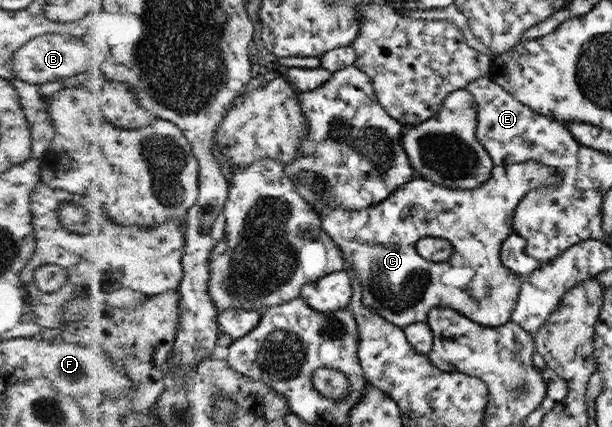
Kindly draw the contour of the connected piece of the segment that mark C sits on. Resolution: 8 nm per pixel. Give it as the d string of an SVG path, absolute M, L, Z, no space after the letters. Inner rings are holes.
M528 160L527 162L522 162L521 164L494 166L493 174L491 174L489 182L487 182L485 186L463 191L445 188L443 185L435 184L435 181L423 180L415 177L411 183L407 183L405 186L403 186L403 188L399 188L399 190L395 190L395 192L393 192L393 194L391 194L391 196L389 196L385 202L363 210L342 208L341 205L335 201L335 199L329 199L329 191L325 191L325 193L323 193L323 186L328 186L328 184L322 180L320 173L313 170L304 170L300 176L298 176L297 184L299 183L307 186L307 188L311 188L311 190L317 194L317 198L321 200L321 204L324 206L324 210L322 210L324 227L326 228L326 231L329 232L330 235L333 236L334 239L340 244L345 260L344 270L348 273L350 273L350 270L352 270L352 274L355 274L359 283L363 285L363 292L361 292L361 300L363 301L363 305L365 305L367 308L371 308L371 311L375 311L377 315L381 316L381 319L385 319L385 321L389 322L390 324L403 329L404 327L408 327L416 323L426 322L429 319L431 308L435 307L453 308L453 310L463 314L463 316L469 318L471 321L485 327L502 327L503 324L510 323L513 319L514 308L518 305L518 300L521 296L522 284L525 282L525 277L520 277L518 274L511 272L511 269L508 269L506 265L502 263L500 255L502 244L505 242L505 240L507 240L510 234L514 232L513 220L515 210L521 200L525 198L526 192L534 191L539 187L546 187L547 185L560 185L562 182L560 182L560 178L558 178L557 168L552 168L552 166L547 164L541 164L537 160ZM427 237L447 239L453 247L453 254L451 255L451 258L445 262L441 262L440 264L425 260L418 253L417 244L419 243L419 240L426 239Z

